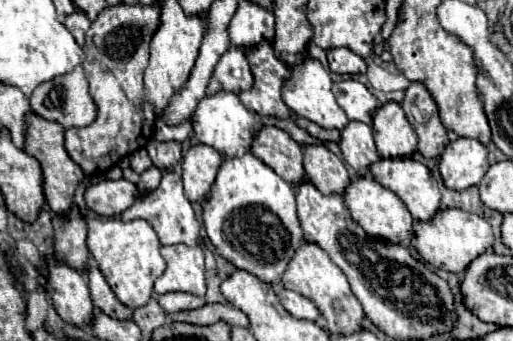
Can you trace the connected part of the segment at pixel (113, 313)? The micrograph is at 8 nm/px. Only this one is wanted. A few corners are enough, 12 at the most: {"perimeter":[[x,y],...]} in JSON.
{"perimeter":[[96,266],[86,270],[92,302],[104,314],[132,320]]}

